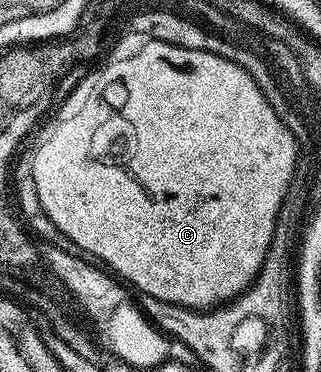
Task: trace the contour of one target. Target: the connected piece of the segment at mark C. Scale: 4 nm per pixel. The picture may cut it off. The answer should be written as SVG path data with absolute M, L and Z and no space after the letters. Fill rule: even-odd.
M152 47L142 49L140 57L134 58L133 63L94 70L95 73L87 72L71 97L61 102L59 109L62 110L58 118L43 127L38 137L38 146L34 149L32 168L36 179L36 195L40 195L40 203L48 219L52 219L52 223L56 223L56 227L60 227L60 231L64 231L64 235L68 235L68 239L72 239L72 243L76 243L83 254L97 259L123 282L131 286L134 284L139 294L147 293L164 303L181 305L184 309L210 311L225 306L245 293L262 270L274 238L280 203L284 203L284 195L294 177L294 166L298 164L299 152L294 137L277 117L252 75L236 62L218 54L204 50Z

